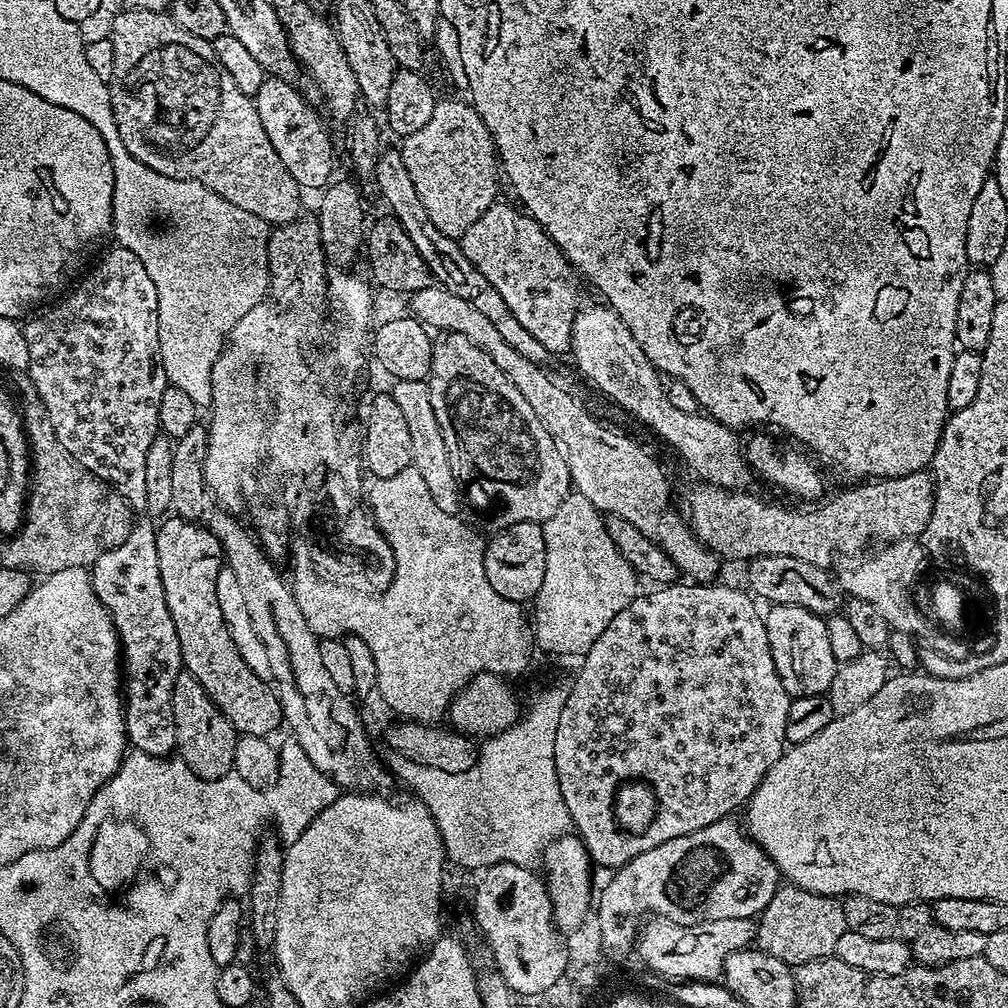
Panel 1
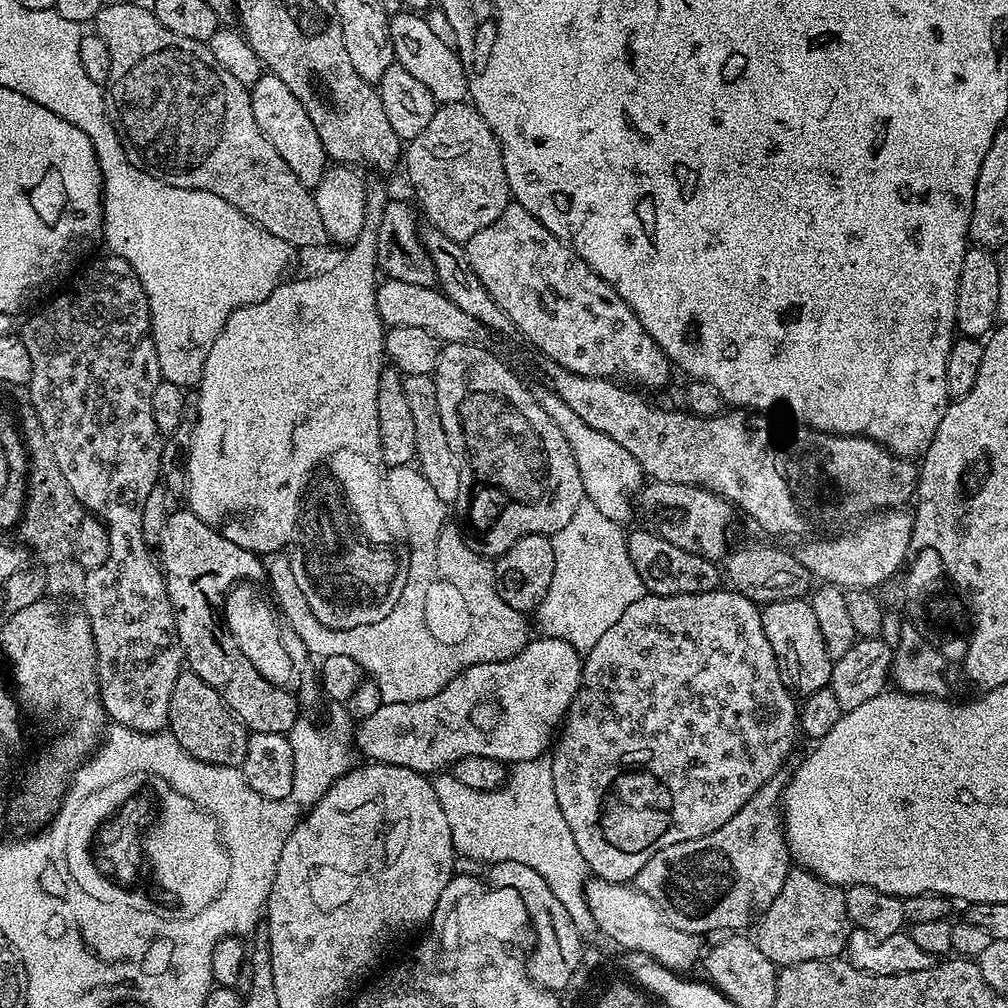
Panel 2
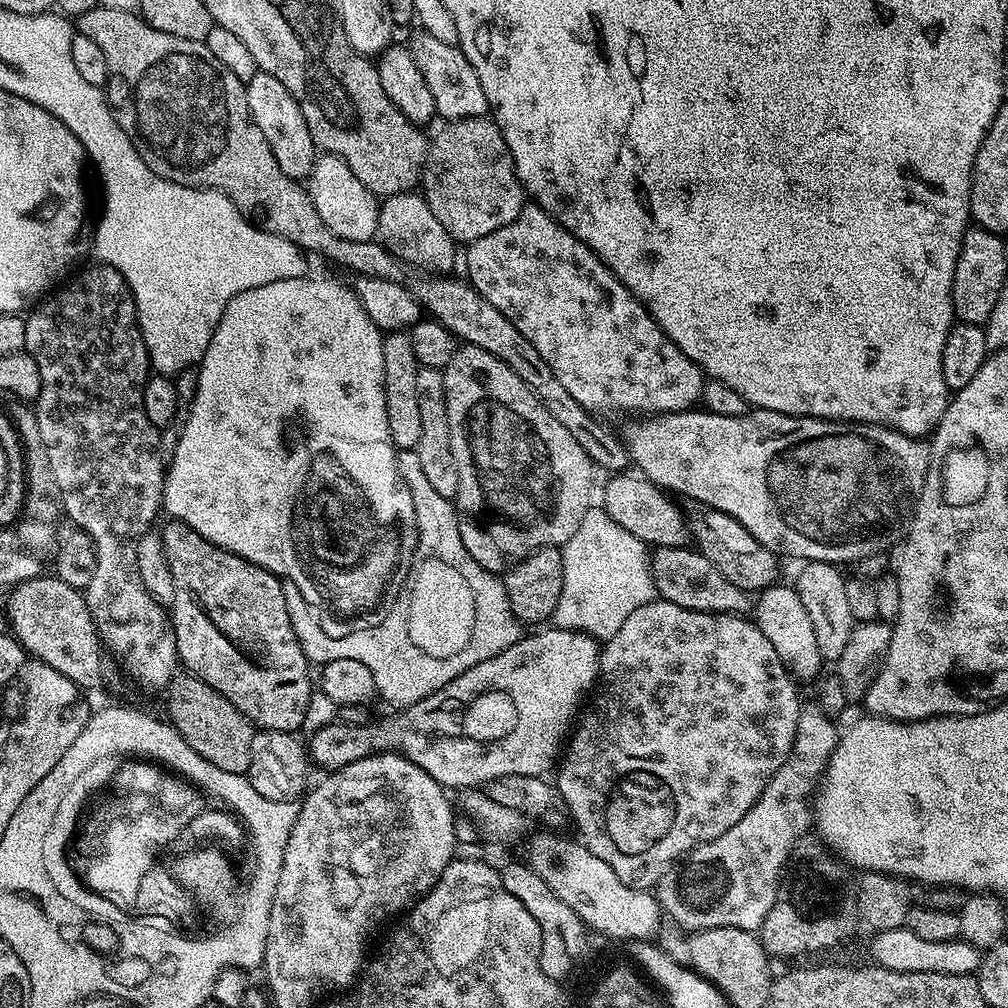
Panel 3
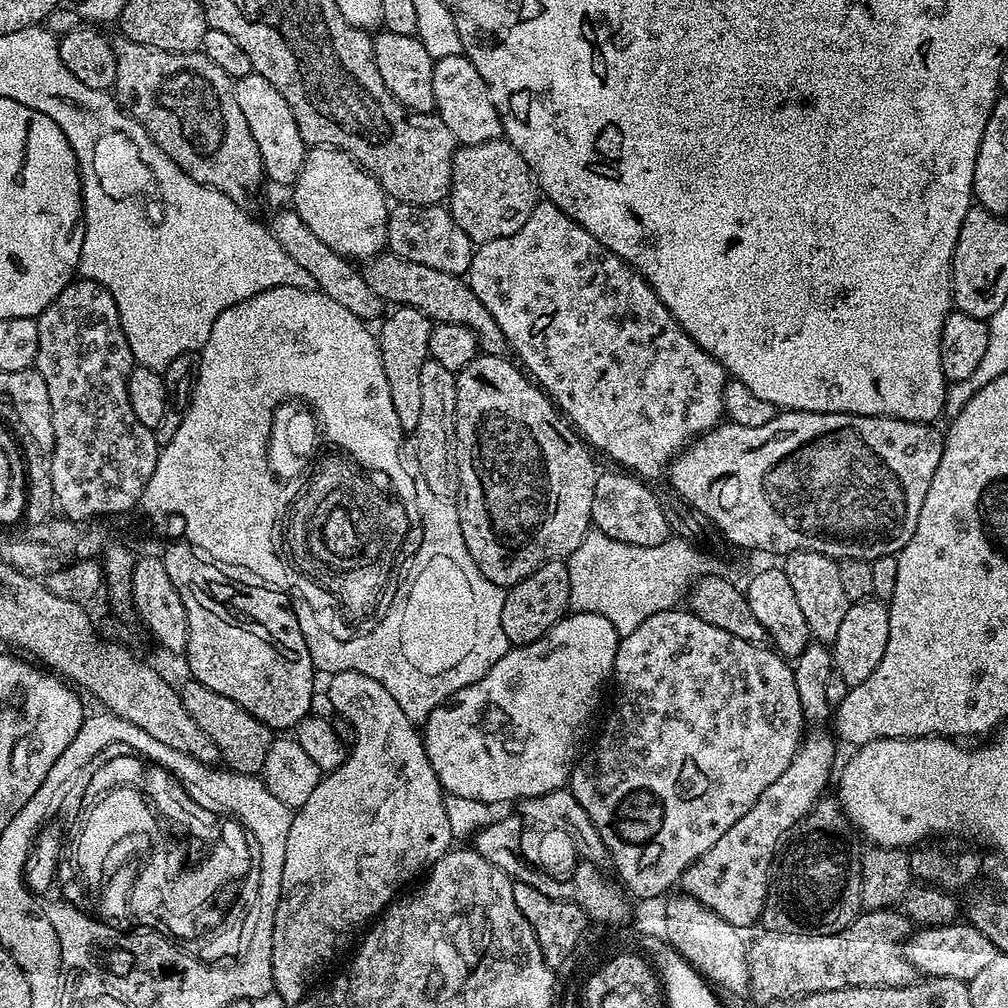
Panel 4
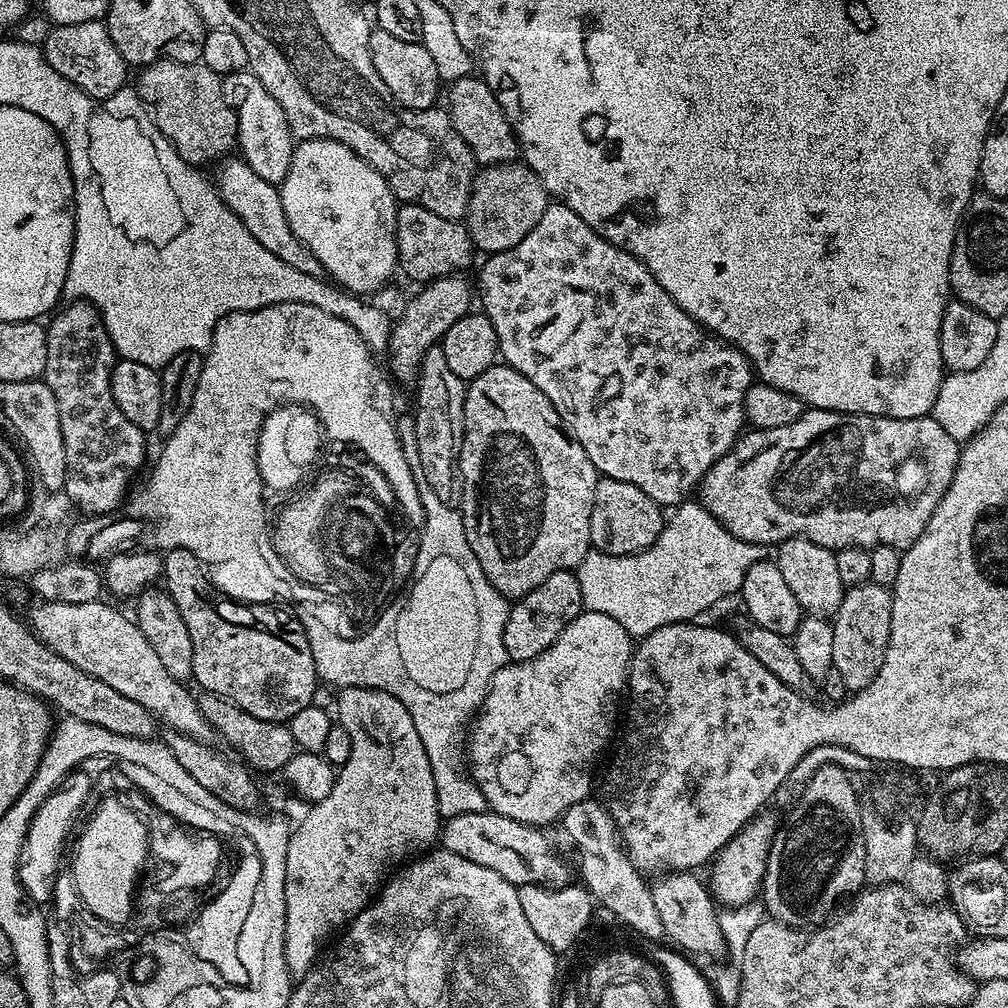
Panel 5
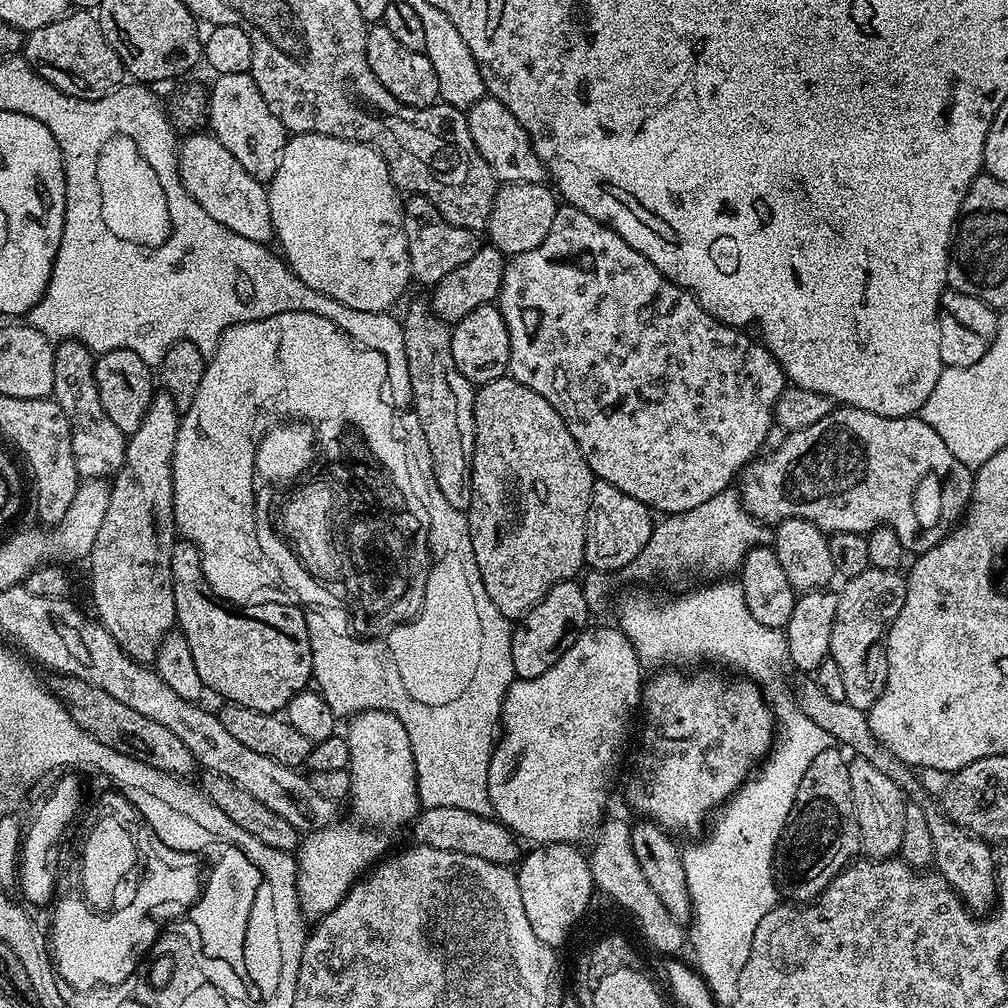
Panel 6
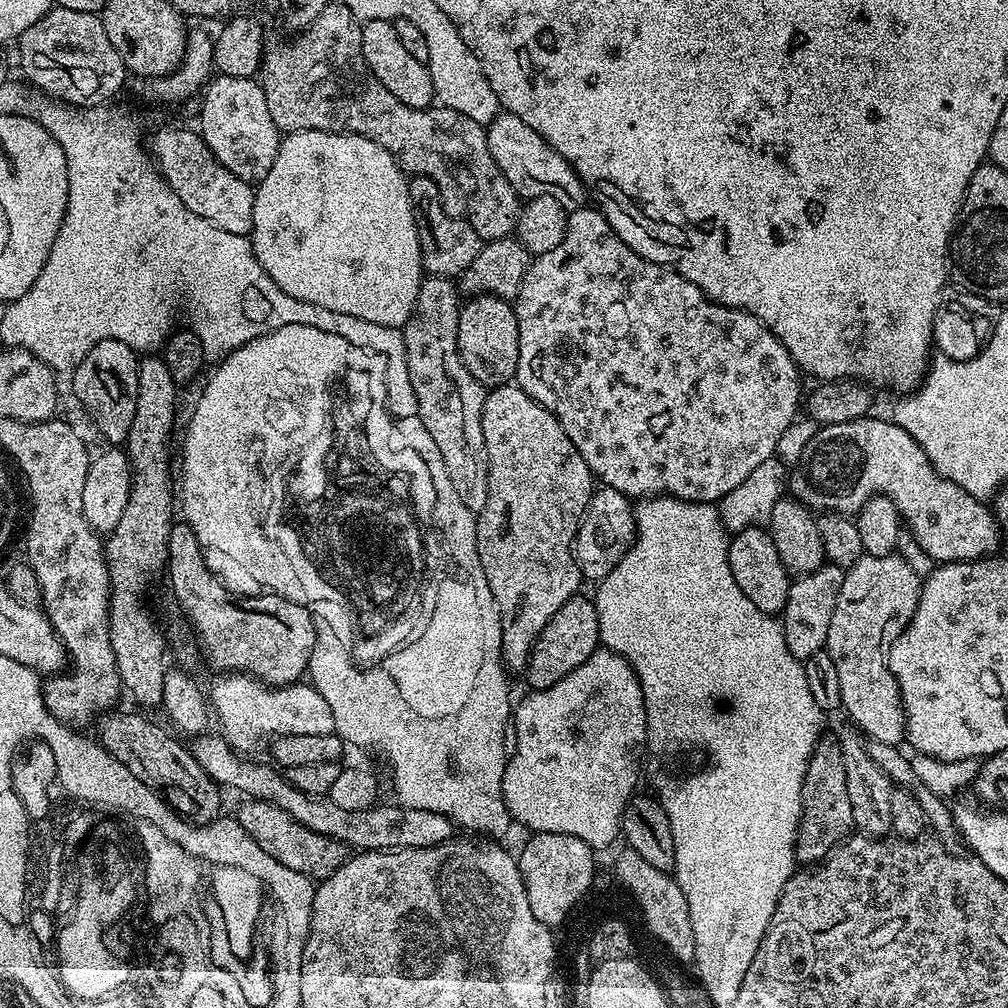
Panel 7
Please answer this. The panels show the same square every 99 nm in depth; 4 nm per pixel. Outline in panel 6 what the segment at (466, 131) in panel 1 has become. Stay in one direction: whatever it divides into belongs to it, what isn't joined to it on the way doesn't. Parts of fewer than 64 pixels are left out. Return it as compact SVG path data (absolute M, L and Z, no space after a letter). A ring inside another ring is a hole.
M501 183L496 189L496 197L488 215L486 233L491 247L511 258L526 250L534 250L542 246L542 238L550 234L550 226L554 222L554 214L558 200L553 189L547 183L543 184L506 184Z

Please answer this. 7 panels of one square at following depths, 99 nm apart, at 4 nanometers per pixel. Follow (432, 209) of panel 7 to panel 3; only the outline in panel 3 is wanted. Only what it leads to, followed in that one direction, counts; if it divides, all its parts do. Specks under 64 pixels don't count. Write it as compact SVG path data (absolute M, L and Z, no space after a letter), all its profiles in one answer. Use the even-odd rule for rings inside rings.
M419 191L385 196L379 201L379 206L376 236L386 251L394 254L394 258L401 260L409 269L414 268L412 270L424 274L448 274L453 271L451 268L458 264L457 241L453 240L446 226L434 218L434 210L430 210Z

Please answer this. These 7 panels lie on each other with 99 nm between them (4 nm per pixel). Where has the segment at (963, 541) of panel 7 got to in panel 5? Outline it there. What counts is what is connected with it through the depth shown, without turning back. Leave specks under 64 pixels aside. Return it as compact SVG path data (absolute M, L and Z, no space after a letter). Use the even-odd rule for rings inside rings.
M808 408L798 419L790 422L790 426L745 431L737 439L733 448L722 454L722 458L718 458L714 466L710 466L710 470L700 481L698 500L706 510L710 510L710 514L714 514L714 518L718 518L718 522L722 522L722 526L726 526L726 530L730 530L730 534L742 538L747 544L778 546L784 540L801 536L810 542L818 542L818 546L826 546L833 550L837 548L871 550L877 548L879 544L903 550L918 542L922 530L926 530L926 522L930 522L942 494L946 492L952 481L960 457L960 449L961 445L958 441L950 438L950 434L946 434L946 430L942 430L942 426L938 426L938 422L932 419L931 415L918 418L886 418L863 416L857 412L831 412L821 408Z

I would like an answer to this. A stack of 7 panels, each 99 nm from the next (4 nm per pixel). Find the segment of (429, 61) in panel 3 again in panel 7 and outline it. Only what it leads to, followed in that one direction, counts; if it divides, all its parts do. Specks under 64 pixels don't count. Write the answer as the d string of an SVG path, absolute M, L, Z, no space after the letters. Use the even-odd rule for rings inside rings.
M501 111L487 125L486 131L490 158L494 158L506 182L510 182L510 186L521 197L554 198L554 202L558 202L565 210L585 207L586 189L576 171L568 165L566 158L562 158L562 154L558 154L548 145L547 140L530 130L530 126L522 122L522 118L518 118L513 112Z

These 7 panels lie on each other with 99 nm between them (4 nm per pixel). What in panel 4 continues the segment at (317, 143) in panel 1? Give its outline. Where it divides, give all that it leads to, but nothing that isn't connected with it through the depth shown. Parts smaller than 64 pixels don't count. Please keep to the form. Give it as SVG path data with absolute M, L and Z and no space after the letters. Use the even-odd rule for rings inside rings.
M254 71L235 81L235 86L234 98L238 98L238 106L246 117L246 126L250 126L250 134L254 134L254 142L258 142L265 177L276 184L295 184L304 165L306 145L302 134L298 134L298 122L294 122L290 102L286 102L286 98L282 98L282 94L278 94L278 90L266 82L266 78Z

